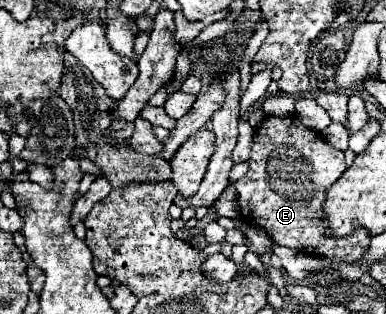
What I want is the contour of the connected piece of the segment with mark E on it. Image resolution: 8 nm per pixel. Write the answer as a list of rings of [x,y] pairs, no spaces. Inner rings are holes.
[[[266,117],[260,127],[254,131],[252,139],[252,153],[250,153],[250,169],[248,173],[234,183],[238,193],[238,207],[240,217],[246,225],[252,227],[264,227],[268,235],[274,239],[274,243],[292,247],[298,251],[308,251],[310,255],[322,255],[332,259],[358,259],[360,251],[368,247],[370,235],[366,231],[356,231],[356,235],[348,235],[348,239],[326,239],[324,235],[324,223],[320,223],[320,203],[324,201],[324,195],[328,187],[346,171],[344,153],[332,145],[328,145],[324,139],[320,139],[318,133],[304,127],[298,117]]]

